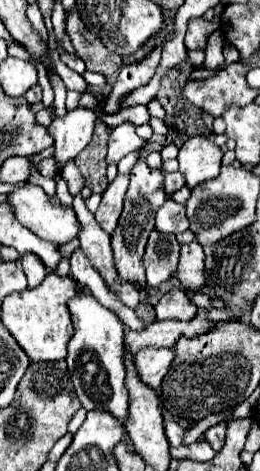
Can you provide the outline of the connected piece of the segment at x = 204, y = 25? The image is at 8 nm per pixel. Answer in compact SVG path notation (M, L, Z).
M214 16L213 20L205 20L205 18L189 20L189 28L185 34L187 50L205 50L207 38L211 36L211 32L215 32L220 27L220 18L217 16Z

